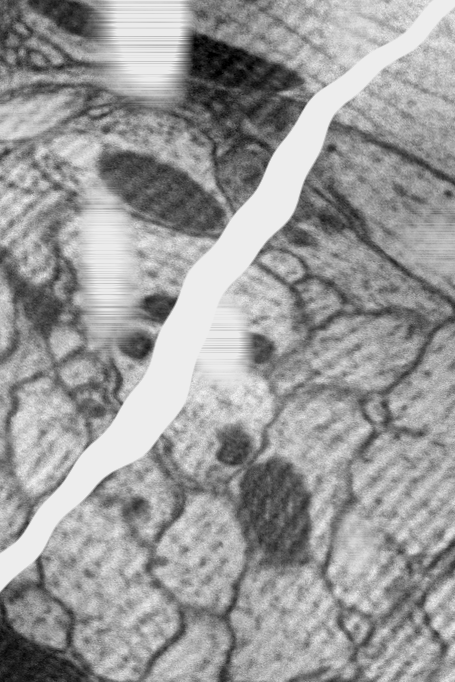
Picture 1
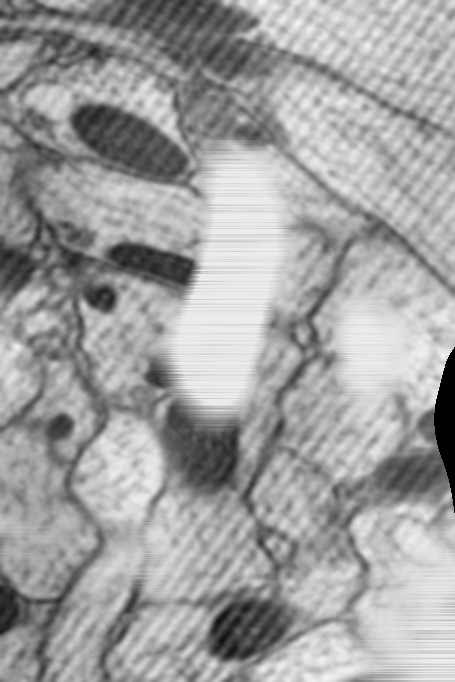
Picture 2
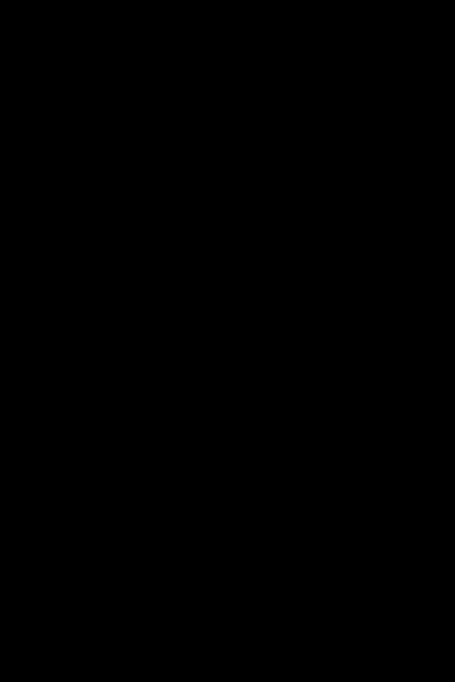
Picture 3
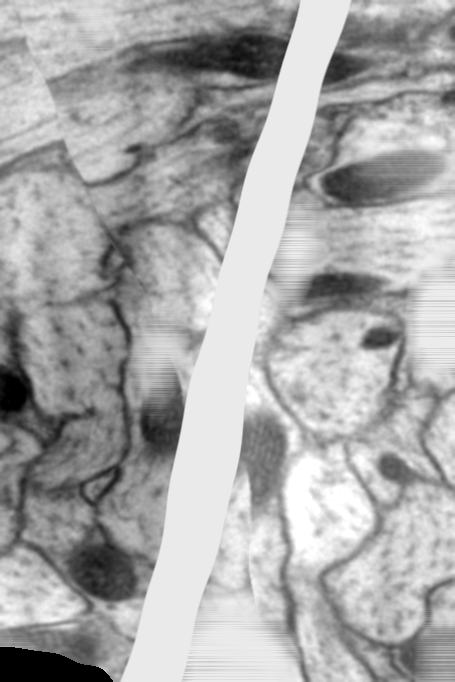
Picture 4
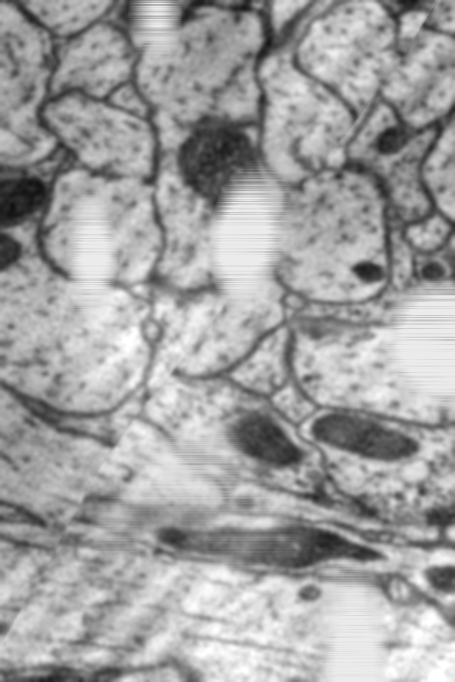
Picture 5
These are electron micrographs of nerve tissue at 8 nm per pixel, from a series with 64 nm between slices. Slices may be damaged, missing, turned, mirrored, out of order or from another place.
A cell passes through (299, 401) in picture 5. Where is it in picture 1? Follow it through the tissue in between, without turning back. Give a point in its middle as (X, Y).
(280, 263)

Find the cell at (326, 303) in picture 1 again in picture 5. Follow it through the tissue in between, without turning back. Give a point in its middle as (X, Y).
(264, 371)

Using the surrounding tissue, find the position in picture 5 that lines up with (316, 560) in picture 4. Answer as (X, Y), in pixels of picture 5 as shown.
(290, 83)

